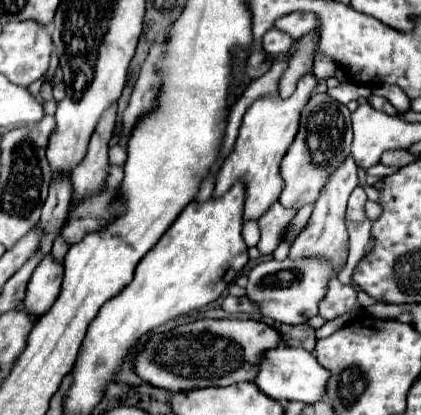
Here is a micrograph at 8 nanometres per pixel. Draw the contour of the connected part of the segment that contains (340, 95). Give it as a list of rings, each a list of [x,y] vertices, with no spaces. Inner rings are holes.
[[[345,83],[345,85],[339,85],[335,89],[329,89],[327,93],[335,101],[347,105],[349,101],[355,101],[359,97],[369,97],[371,95],[371,89],[369,87],[363,87],[363,85],[357,85],[357,83]]]

